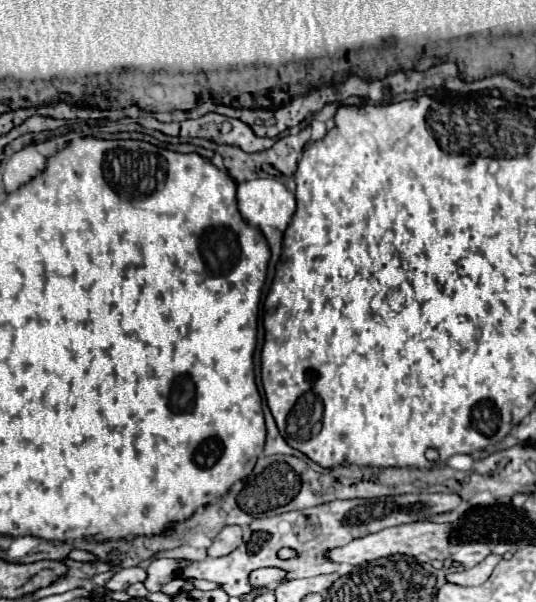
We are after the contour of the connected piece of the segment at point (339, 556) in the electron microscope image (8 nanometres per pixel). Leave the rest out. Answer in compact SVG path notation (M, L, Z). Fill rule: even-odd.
M409 523L409 525L397 525L383 529L373 535L365 535L361 539L353 539L343 547L335 547L325 551L325 557L333 563L351 563L351 565L361 565L363 561L375 561L379 557L389 557L389 555L427 555L429 559L445 559L449 555L449 525L435 525L435 523Z

